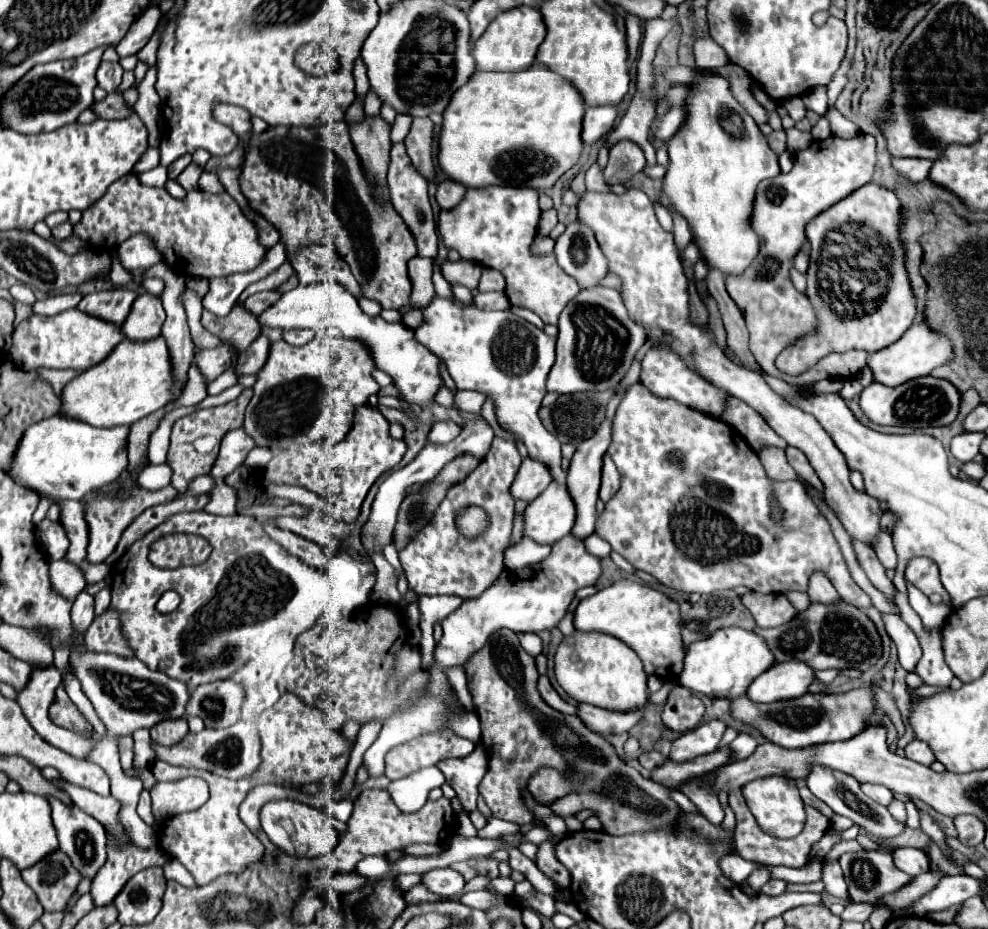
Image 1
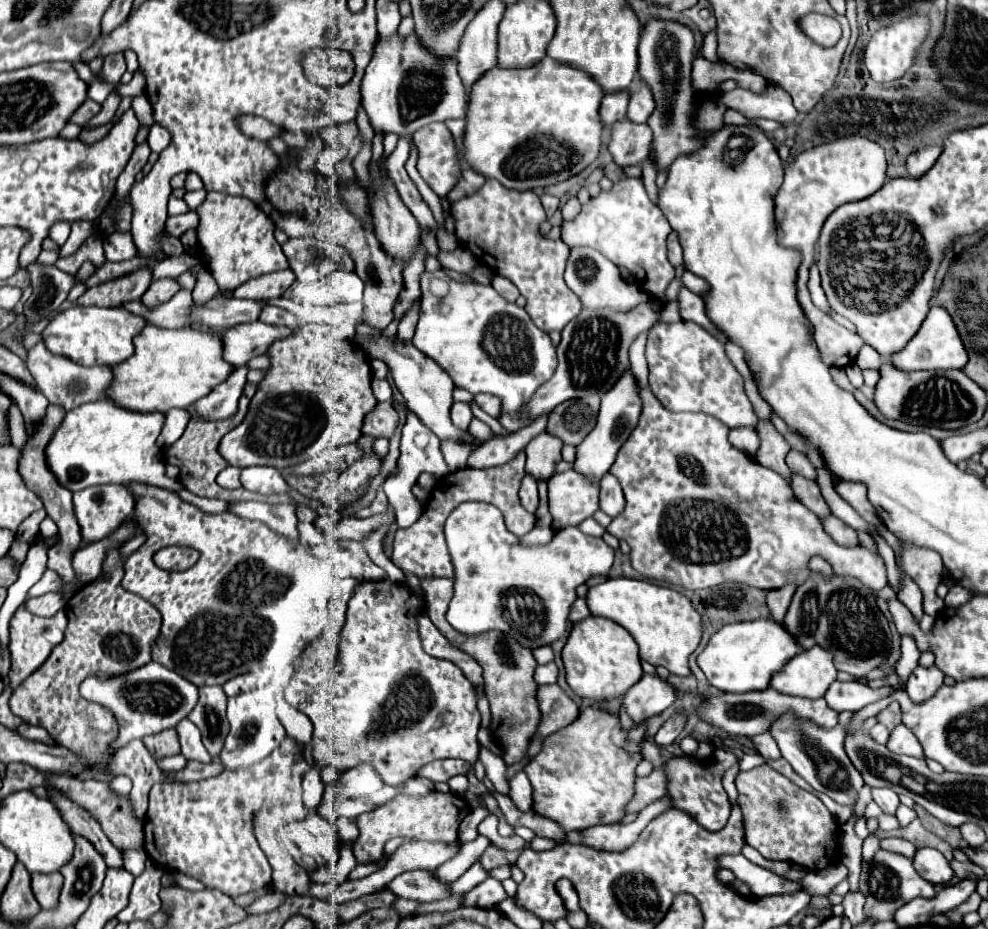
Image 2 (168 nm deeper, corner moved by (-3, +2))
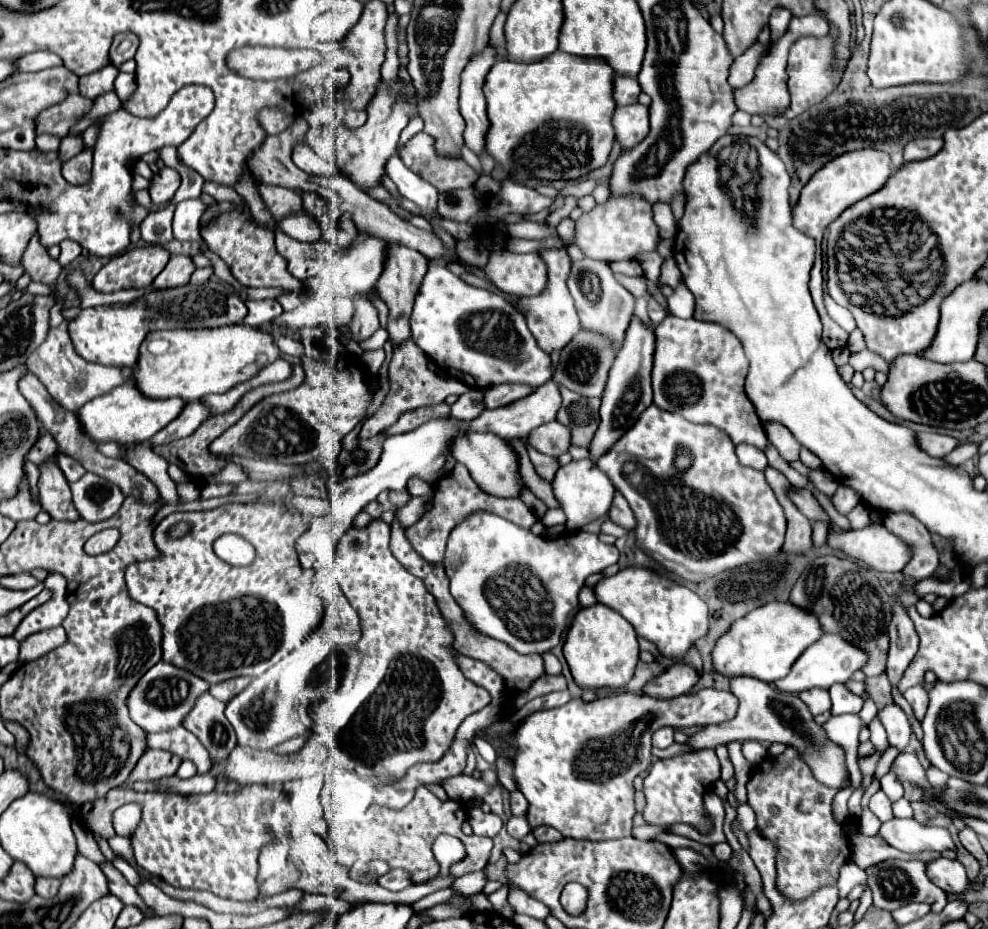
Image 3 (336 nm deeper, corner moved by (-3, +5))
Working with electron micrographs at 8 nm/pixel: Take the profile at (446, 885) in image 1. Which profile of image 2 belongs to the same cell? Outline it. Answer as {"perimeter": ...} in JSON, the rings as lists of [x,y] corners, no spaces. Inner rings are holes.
{"perimeter":[[[405,871],[397,875],[387,889],[391,889],[397,897],[415,899],[421,903],[449,897],[449,885],[439,883],[431,871]]]}

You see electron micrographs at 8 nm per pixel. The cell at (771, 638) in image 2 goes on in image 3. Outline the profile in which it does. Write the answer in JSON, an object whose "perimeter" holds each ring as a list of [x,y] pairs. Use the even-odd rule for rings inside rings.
{"perimeter":[[[769,602],[767,606],[759,606],[759,610],[739,618],[739,622],[733,622],[727,634],[717,640],[711,652],[713,668],[727,678],[751,676],[771,684],[785,678],[793,662],[813,642],[817,642],[821,634],[823,632],[819,630],[819,622],[813,614],[807,614],[789,602]]]}

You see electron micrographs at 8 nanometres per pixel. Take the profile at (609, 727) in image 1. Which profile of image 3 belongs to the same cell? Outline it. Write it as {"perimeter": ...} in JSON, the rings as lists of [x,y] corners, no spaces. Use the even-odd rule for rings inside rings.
{"perimeter":[[[675,664],[671,668],[667,668],[663,674],[651,678],[643,686],[643,694],[651,696],[651,698],[671,700],[671,698],[691,692],[691,688],[695,686],[697,680],[699,680],[699,676],[697,676],[695,668],[691,668],[687,664]]]}

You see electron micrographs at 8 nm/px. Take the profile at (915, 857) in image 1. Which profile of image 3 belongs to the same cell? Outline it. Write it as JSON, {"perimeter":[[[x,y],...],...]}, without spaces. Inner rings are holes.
{"perimeter":[[[943,856],[927,862],[927,876],[933,884],[937,884],[945,892],[959,894],[959,892],[967,890],[967,886],[969,886],[963,864],[957,860],[943,858]]]}

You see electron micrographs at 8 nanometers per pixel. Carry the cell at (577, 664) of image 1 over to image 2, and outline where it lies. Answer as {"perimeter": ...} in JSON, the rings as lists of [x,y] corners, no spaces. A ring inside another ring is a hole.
{"perimeter":[[[593,617],[579,621],[573,625],[569,639],[563,647],[563,663],[567,671],[567,683],[579,697],[589,697],[595,701],[607,701],[619,695],[625,695],[643,675],[637,643],[611,619]]]}

